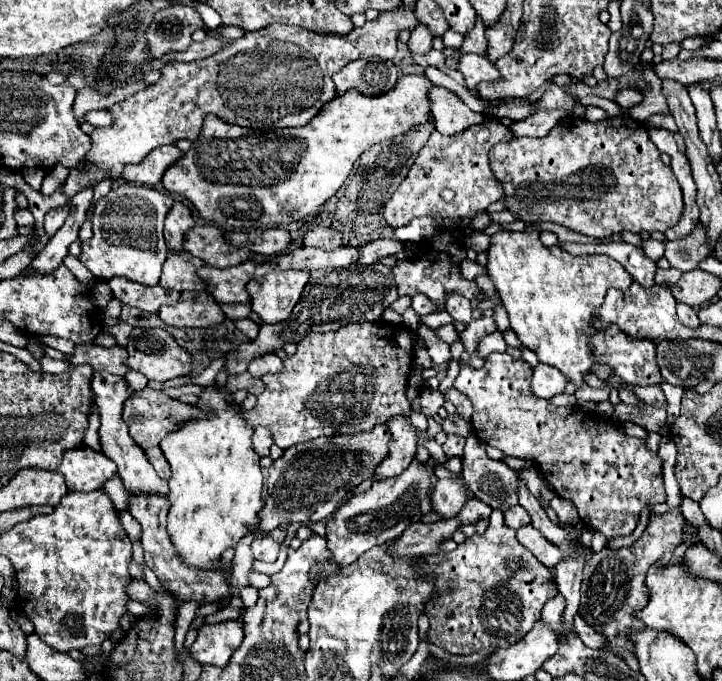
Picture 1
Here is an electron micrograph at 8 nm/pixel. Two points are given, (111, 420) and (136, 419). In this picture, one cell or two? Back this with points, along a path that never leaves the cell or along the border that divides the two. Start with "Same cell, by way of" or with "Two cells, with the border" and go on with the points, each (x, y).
Two cells, with the border (130, 397), (124, 404), (123, 421), (127, 424), (129, 433), (135, 440), (135, 443), (145, 452), (157, 475), (161, 479), (168, 480)

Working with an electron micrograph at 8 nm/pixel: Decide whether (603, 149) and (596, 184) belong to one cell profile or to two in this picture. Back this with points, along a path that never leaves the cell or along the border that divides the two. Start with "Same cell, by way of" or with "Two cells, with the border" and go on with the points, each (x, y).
Same cell, by way of (597, 167)

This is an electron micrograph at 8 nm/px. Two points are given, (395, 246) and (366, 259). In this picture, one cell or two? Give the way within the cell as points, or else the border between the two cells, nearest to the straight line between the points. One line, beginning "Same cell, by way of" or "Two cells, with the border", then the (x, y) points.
Same cell, by way of (369, 253)

